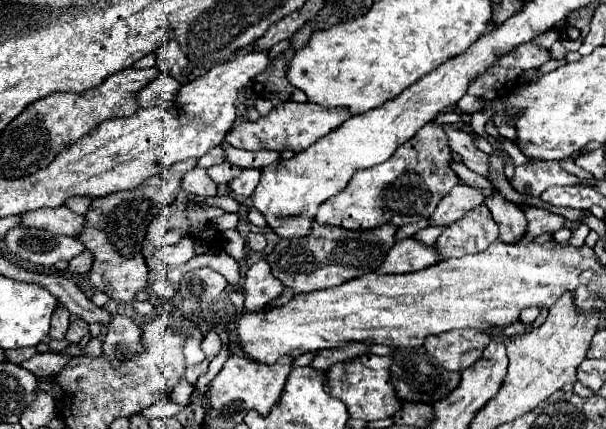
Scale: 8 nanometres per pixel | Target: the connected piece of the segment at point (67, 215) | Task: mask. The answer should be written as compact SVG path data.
M67 207L37 209L37 211L27 211L21 215L21 227L45 229L49 233L69 235L69 237L77 237L83 223L85 219Z

